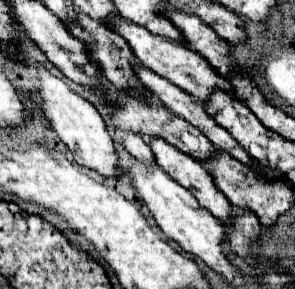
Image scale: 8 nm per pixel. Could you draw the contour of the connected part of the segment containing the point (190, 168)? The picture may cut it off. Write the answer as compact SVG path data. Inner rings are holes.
M153 137L149 147L153 151L155 163L163 167L179 185L189 189L197 197L197 201L205 209L209 209L217 219L225 221L231 215L231 205L227 197L223 197L223 193L215 189L213 177L207 173L207 169L203 169L199 161L187 157L161 137Z

